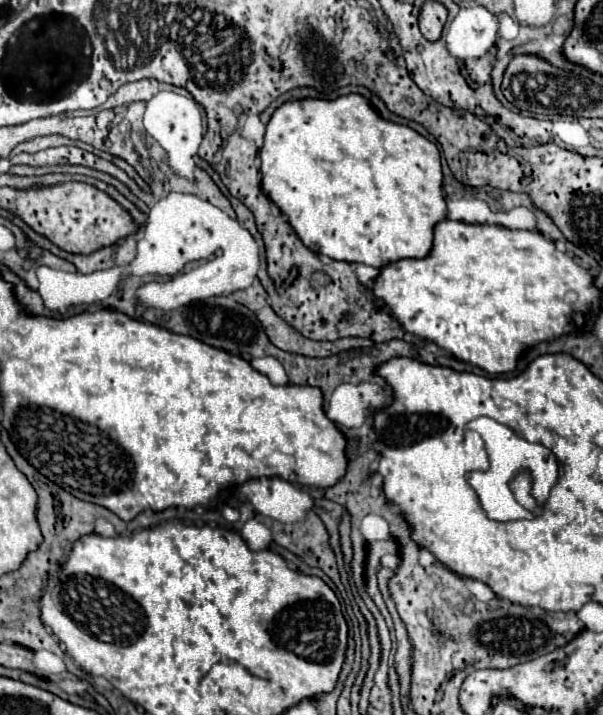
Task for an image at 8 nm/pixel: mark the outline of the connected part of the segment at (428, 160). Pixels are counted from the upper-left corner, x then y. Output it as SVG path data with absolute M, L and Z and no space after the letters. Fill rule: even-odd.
M346 94L336 100L302 98L284 102L266 124L258 158L264 194L288 216L290 226L310 250L332 260L382 268L386 262L402 258L424 258L434 238L434 222L446 218L436 144L408 126L384 120L360 94Z

